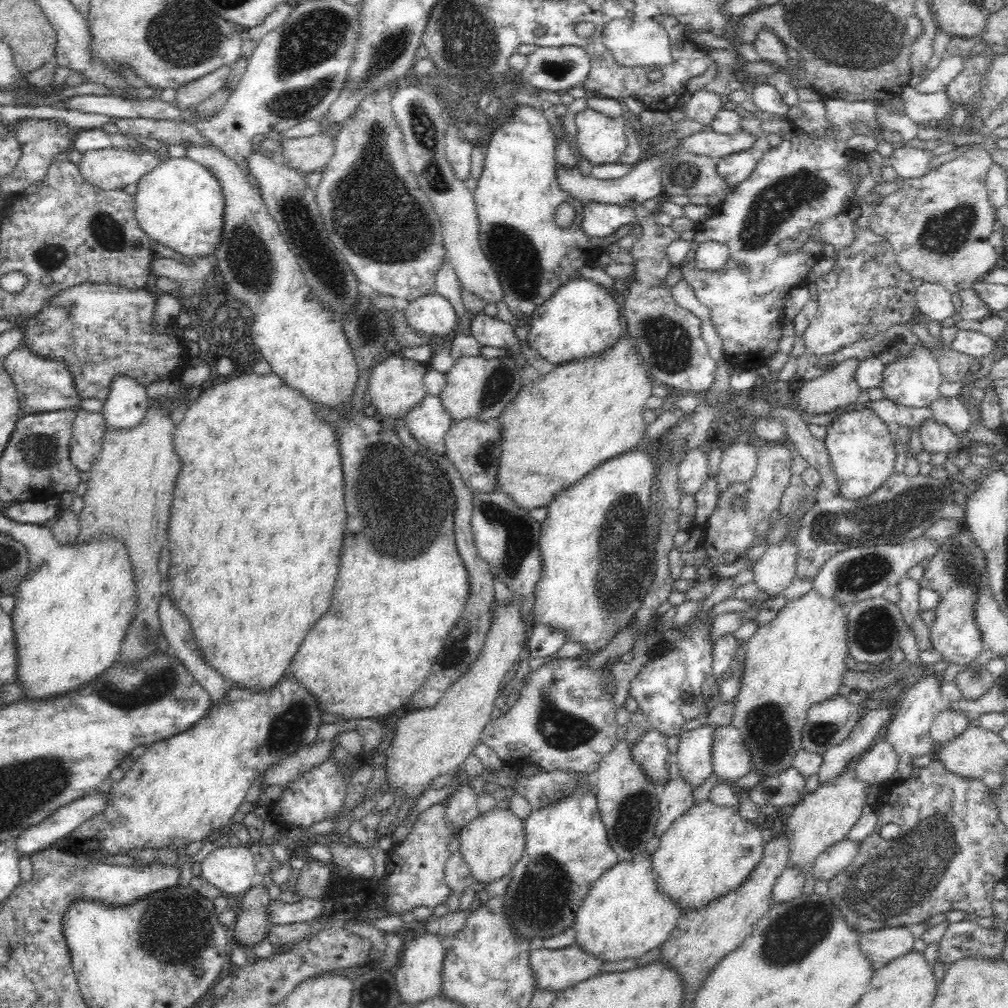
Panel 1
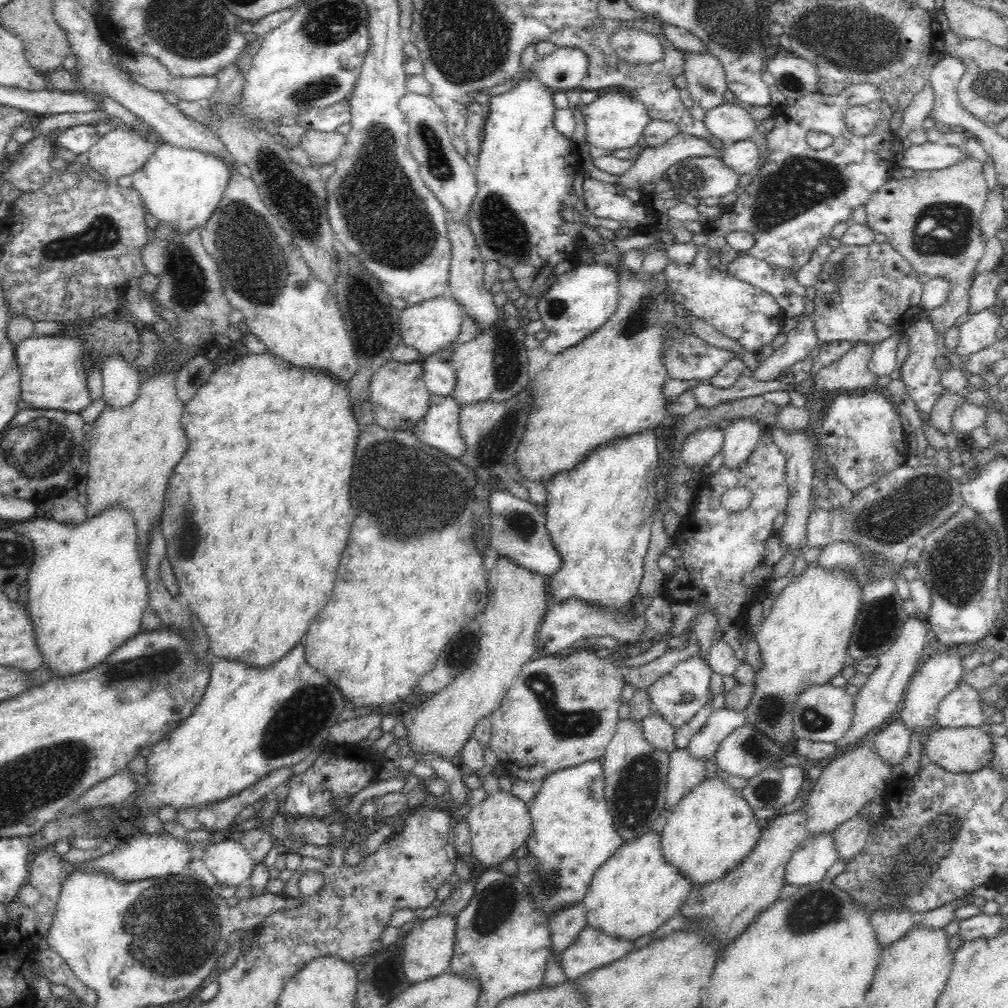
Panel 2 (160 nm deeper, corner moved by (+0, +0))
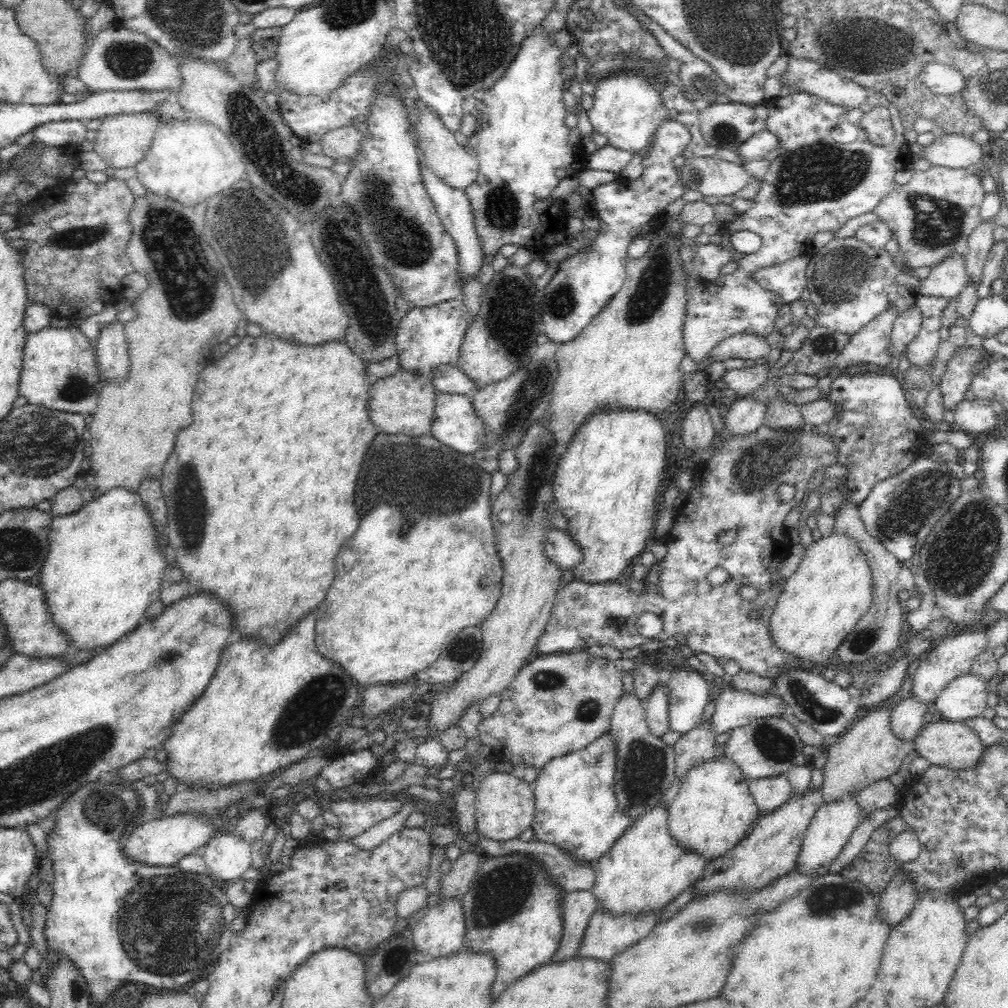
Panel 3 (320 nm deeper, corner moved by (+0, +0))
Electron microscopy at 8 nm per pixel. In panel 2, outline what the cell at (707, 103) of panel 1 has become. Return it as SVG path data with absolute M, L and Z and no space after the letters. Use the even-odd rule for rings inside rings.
M680 51L685 59L682 74L695 104L706 111L724 104L728 87L723 65L708 52Z

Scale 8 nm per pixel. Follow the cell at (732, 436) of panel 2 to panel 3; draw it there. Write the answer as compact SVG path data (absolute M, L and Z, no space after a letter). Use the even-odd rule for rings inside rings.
M752 394L737 397L724 404L724 423L732 435L750 434L762 426L765 411L765 405Z

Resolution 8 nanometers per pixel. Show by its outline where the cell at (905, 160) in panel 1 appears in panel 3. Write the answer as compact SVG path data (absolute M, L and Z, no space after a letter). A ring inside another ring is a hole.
M950 132L936 138L924 148L922 155L933 165L947 166L948 168L969 169L982 160L980 144L964 134Z

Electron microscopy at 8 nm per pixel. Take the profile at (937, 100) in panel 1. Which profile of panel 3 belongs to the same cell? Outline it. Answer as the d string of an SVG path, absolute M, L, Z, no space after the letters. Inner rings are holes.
M938 61L925 64L921 68L919 78L937 95L956 94L966 85L966 79L959 68Z

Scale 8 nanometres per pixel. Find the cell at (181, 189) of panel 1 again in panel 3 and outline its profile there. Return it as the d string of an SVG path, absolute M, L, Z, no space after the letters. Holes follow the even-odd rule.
M186 115L184 120L170 120L160 124L156 129L150 150L138 164L135 164L135 167L138 180L146 190L160 196L169 196L188 205L198 204L200 200L208 200L214 194L232 186L237 180L246 177L244 161L224 132L205 118L195 118L191 115Z

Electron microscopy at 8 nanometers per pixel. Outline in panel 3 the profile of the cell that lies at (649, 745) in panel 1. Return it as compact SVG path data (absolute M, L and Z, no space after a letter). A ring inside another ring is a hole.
M656 684L644 704L646 721L653 736L661 737L670 730L669 690L665 684Z

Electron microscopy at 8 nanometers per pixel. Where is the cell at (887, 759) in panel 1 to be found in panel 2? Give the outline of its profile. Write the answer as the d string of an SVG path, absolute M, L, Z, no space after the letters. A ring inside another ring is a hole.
M901 718L893 720L886 728L877 730L874 735L876 755L890 765L900 764L904 760L911 743L910 735L911 731L908 730Z

